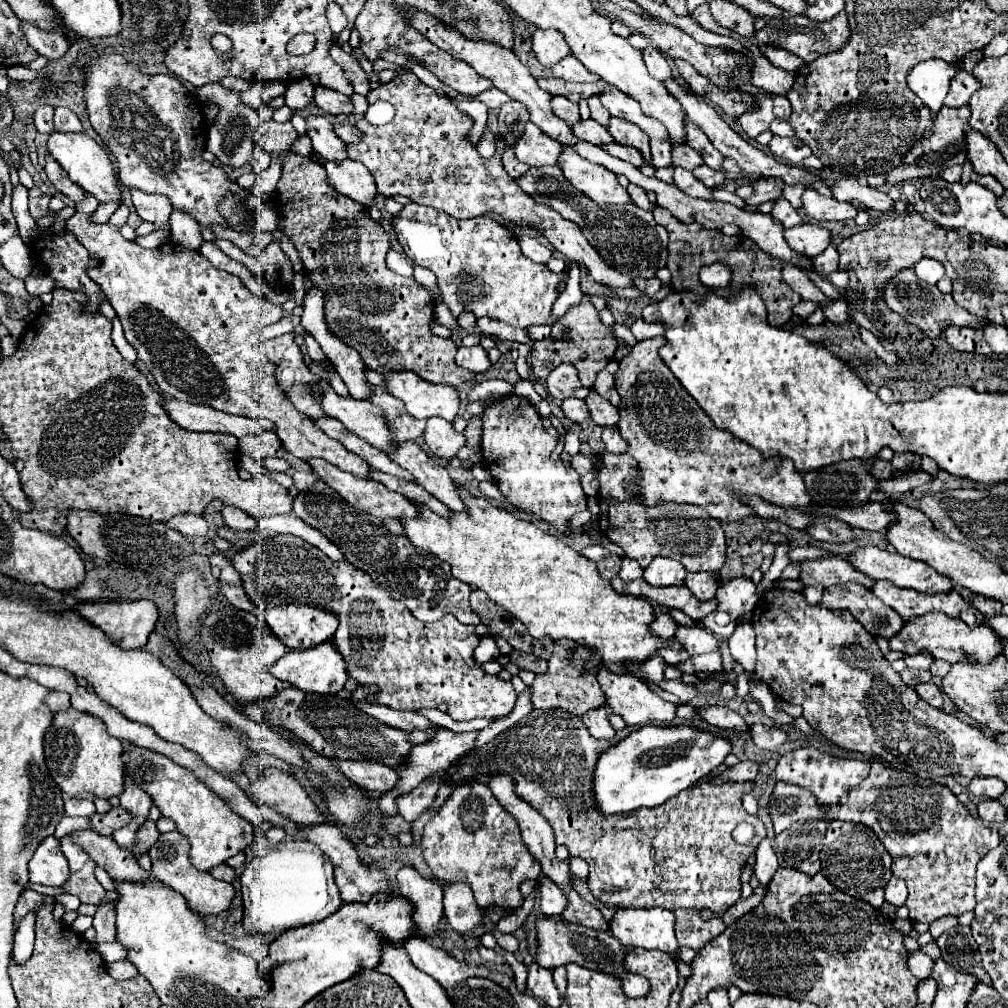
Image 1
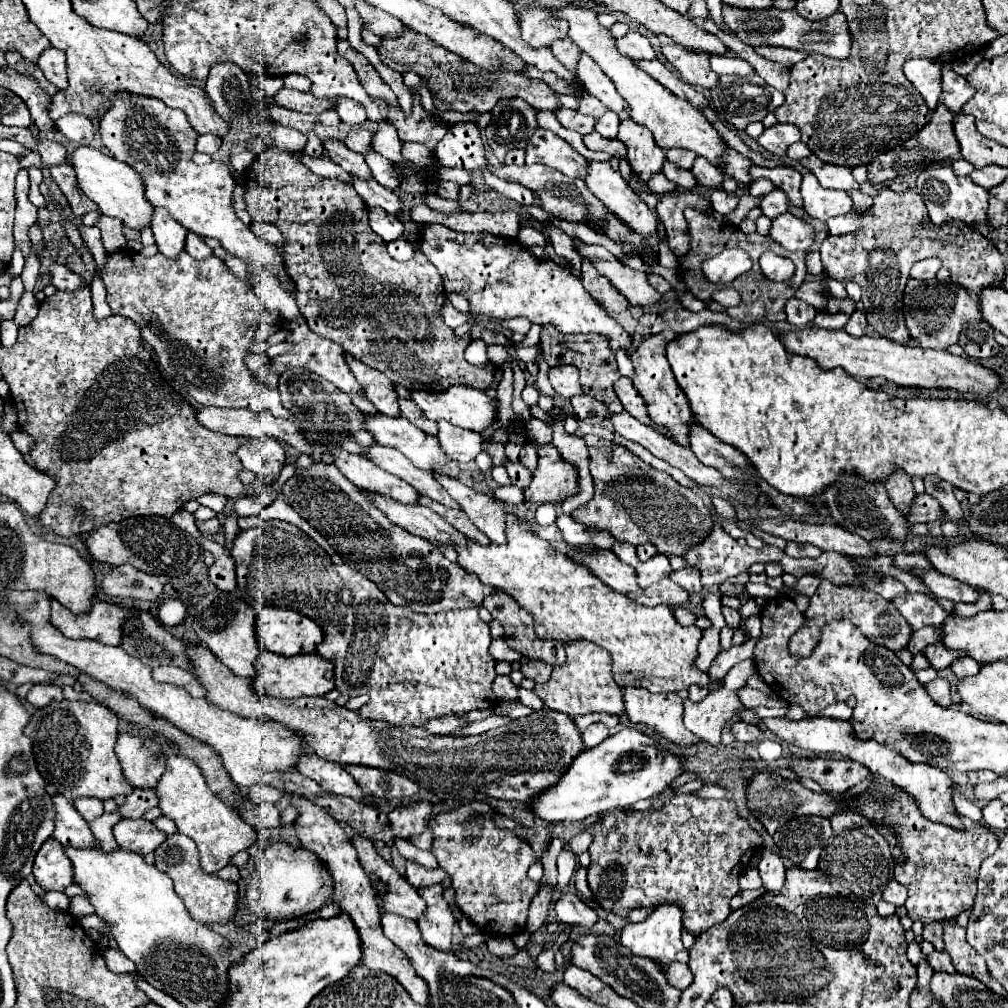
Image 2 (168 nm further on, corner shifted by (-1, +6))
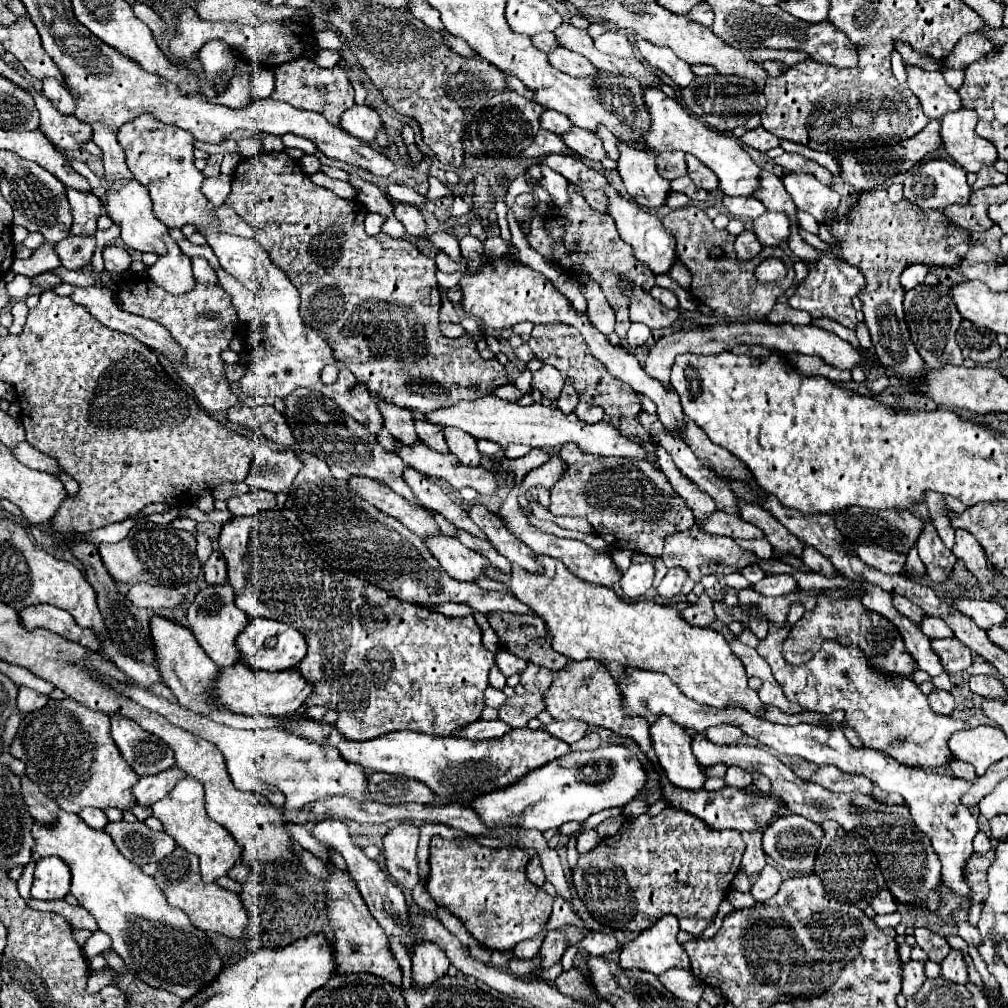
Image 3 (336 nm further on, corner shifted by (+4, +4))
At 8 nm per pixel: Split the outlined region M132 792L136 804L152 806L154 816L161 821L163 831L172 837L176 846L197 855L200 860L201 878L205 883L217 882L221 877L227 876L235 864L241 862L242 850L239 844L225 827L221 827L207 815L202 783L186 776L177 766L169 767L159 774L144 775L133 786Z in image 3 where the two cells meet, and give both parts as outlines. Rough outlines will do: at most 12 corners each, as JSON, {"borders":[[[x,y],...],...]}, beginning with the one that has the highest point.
{"borders":[[[169,767],[144,775],[133,786],[136,804],[152,806],[186,773]],[[185,776],[152,805],[176,846],[213,884],[242,850],[207,815],[204,787]]]}

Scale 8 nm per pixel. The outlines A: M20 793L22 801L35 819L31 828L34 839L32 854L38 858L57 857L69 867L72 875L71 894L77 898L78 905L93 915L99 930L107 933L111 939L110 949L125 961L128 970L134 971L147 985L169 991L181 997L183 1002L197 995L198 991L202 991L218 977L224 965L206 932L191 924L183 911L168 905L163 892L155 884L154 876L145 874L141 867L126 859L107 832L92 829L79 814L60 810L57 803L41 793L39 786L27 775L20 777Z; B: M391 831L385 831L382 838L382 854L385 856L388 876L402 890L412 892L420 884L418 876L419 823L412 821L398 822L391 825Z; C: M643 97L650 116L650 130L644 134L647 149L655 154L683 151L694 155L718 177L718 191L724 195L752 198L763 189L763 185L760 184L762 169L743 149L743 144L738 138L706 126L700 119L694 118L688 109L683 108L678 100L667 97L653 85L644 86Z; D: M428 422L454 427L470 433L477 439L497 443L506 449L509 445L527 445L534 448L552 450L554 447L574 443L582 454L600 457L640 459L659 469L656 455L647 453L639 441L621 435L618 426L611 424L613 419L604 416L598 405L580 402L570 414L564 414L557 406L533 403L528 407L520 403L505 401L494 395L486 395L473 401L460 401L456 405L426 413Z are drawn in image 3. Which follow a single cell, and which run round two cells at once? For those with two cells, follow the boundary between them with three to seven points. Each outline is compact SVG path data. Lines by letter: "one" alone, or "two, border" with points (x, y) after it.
A: two, border (59, 809), (52, 823), (35, 821)
B: one
C: one
D: two, border (572, 411), (578, 418), (590, 423), (598, 422), (604, 416)

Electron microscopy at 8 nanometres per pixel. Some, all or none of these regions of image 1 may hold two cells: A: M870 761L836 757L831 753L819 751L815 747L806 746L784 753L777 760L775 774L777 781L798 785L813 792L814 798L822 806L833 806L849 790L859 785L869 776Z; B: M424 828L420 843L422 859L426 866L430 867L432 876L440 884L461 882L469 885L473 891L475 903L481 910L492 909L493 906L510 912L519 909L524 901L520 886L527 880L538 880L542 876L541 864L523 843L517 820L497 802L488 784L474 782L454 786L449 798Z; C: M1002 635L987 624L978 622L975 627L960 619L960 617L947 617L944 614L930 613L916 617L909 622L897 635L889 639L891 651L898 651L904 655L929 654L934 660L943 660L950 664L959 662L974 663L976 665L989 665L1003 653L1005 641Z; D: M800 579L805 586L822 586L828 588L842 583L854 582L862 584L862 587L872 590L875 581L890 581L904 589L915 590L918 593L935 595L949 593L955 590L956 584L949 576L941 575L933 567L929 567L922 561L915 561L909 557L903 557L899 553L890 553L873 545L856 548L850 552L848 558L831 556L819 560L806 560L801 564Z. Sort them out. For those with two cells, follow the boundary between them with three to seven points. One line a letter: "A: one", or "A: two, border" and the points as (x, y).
A: one
B: one
C: one
D: two, border (848, 558), (847, 560), (851, 564), (874, 581)

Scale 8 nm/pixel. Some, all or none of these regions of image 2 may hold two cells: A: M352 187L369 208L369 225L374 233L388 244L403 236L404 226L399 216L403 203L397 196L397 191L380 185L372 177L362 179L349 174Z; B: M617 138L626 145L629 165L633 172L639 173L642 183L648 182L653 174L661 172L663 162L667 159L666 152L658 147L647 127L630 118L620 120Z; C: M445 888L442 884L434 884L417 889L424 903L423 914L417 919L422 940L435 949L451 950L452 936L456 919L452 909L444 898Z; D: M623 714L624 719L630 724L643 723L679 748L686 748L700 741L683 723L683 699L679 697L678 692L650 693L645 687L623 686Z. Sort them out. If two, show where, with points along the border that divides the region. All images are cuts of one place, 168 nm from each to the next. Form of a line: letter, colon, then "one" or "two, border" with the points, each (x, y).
A: two, border (369, 208), (380, 206), (387, 212), (398, 216)
B: one
C: one
D: one

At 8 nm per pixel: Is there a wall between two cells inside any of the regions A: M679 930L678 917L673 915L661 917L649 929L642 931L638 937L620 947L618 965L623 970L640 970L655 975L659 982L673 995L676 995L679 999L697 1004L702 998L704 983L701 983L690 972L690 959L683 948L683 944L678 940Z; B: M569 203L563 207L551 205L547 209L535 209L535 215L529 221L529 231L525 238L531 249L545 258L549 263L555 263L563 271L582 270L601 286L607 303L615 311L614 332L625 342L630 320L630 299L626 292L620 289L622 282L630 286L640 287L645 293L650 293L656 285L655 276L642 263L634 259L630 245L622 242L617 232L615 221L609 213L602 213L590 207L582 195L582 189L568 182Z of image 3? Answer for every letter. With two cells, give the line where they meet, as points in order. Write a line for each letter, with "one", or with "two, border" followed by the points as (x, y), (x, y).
A: two, border (689, 971), (674, 967), (665, 970), (657, 976)
B: one

